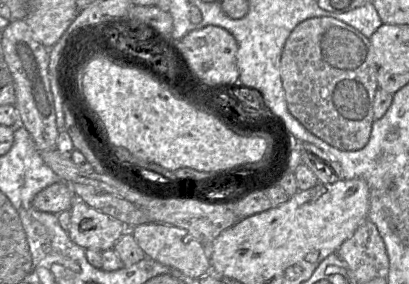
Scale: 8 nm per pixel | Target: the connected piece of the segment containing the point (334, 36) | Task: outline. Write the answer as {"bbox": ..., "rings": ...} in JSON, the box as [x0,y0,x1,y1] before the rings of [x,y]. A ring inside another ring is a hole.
{"bbox":[280,17,377,151],"rings":[[[314,17],[298,24],[286,40],[280,59],[289,112],[316,137],[344,151],[360,150],[369,141],[377,72],[369,38],[332,17]]]}

